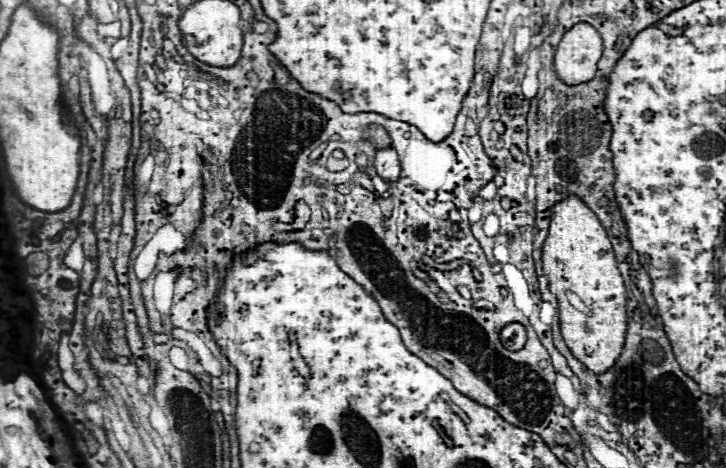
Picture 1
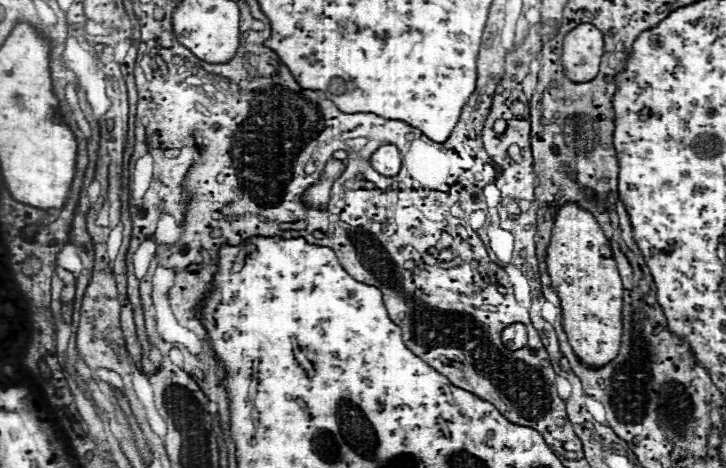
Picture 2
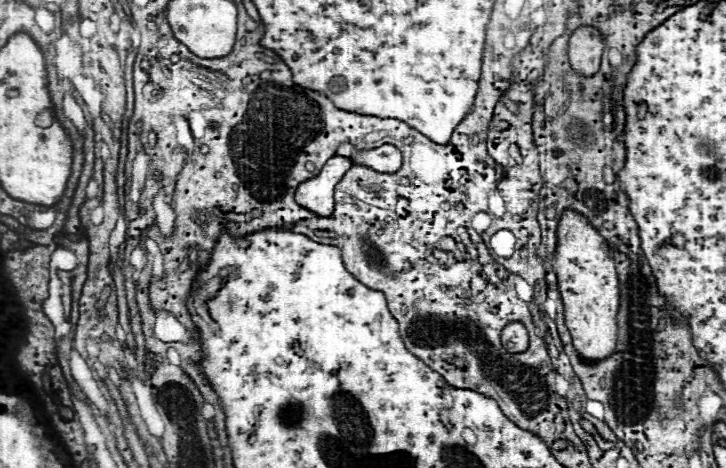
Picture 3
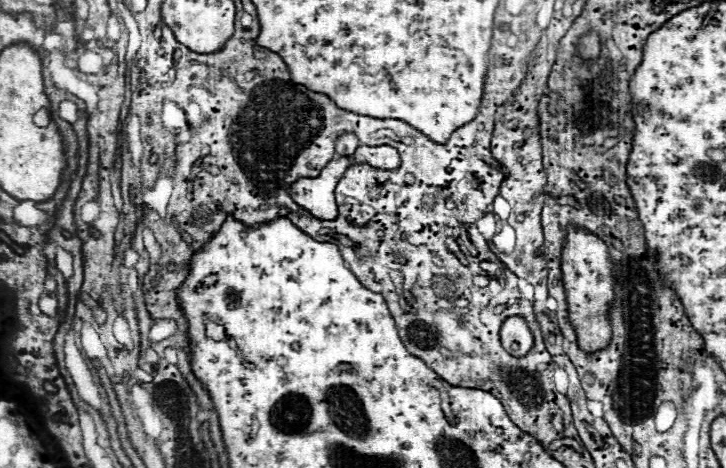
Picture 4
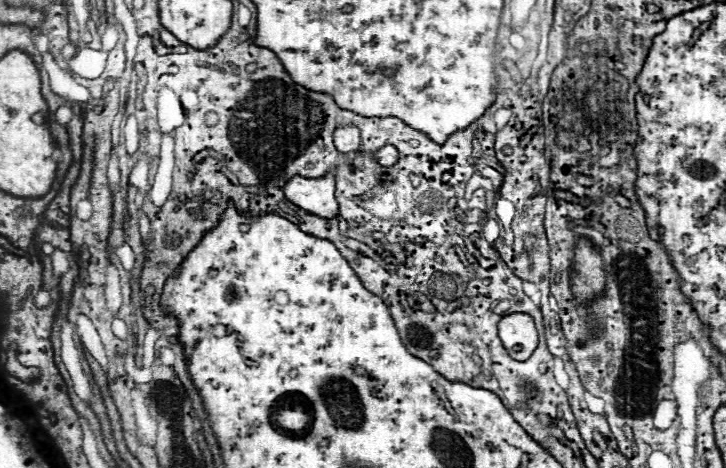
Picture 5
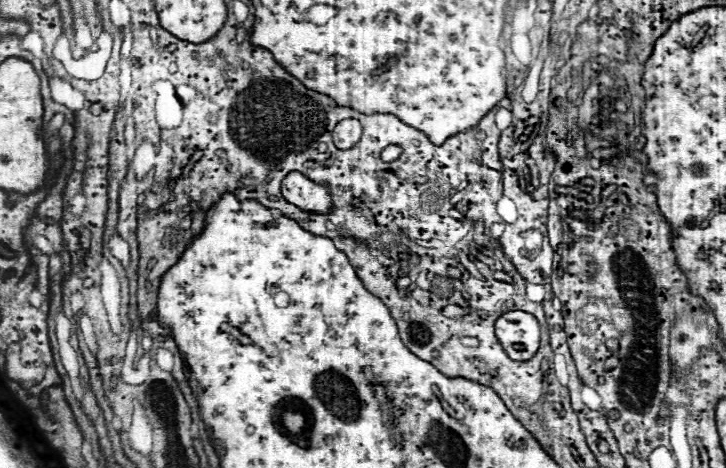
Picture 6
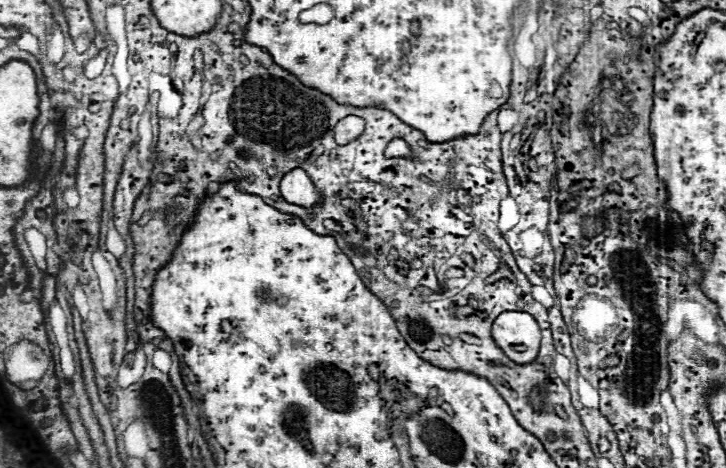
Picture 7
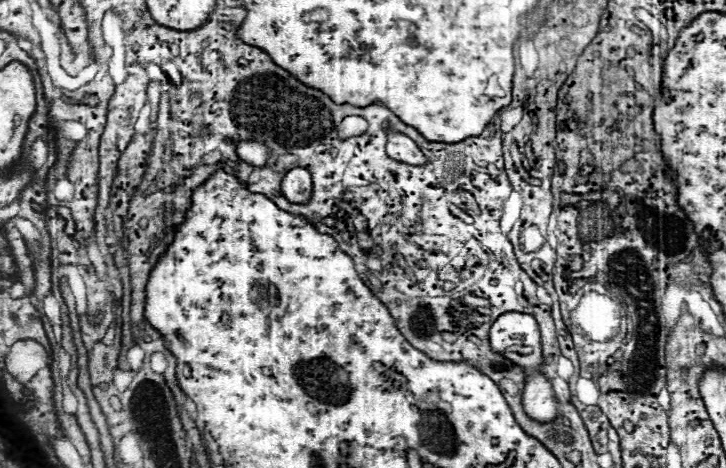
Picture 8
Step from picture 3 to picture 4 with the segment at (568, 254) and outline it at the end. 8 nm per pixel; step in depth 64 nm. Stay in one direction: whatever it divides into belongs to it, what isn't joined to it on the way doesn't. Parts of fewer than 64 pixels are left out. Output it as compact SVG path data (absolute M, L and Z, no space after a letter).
M574 226L568 228L564 254L562 254L562 274L564 274L570 322L578 334L578 346L586 352L594 352L608 346L612 336L608 310L610 310L610 302L614 300L614 292L612 292L612 264L608 258L606 244L588 230Z

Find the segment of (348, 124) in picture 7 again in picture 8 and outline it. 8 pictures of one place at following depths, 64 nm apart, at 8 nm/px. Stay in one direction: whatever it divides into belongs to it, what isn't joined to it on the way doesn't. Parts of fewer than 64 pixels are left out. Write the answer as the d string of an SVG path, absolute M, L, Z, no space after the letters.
M346 116L340 126L338 126L338 134L340 138L350 138L350 136L360 136L364 134L368 128L368 120L362 116Z

